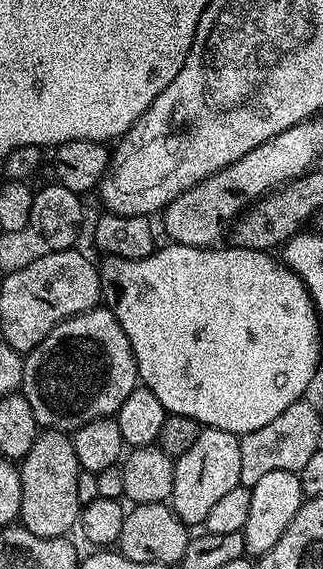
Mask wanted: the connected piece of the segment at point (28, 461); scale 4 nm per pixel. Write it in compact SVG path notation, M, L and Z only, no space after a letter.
M58 429L41 432L34 439L34 447L19 462L22 475L22 507L19 524L38 537L67 538L80 520L81 503L78 499L78 475L81 467L74 455L71 436Z

